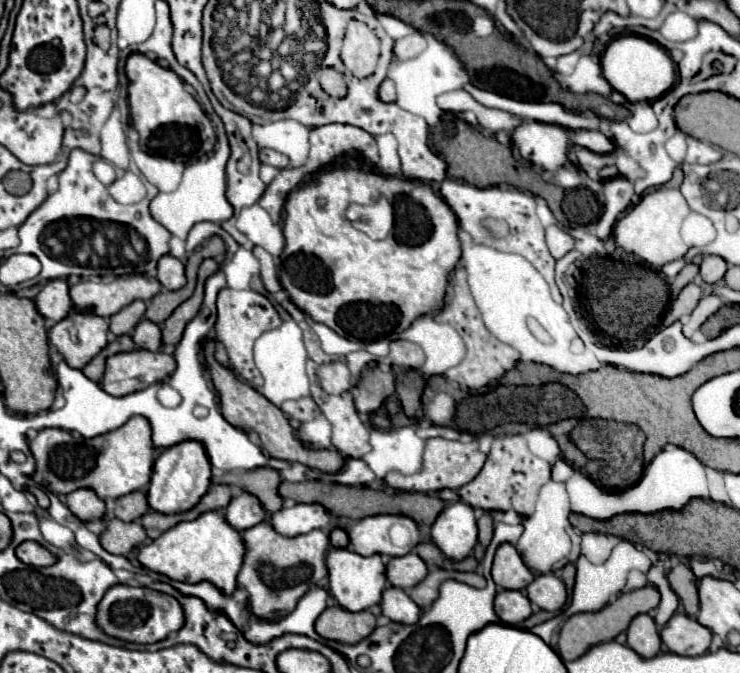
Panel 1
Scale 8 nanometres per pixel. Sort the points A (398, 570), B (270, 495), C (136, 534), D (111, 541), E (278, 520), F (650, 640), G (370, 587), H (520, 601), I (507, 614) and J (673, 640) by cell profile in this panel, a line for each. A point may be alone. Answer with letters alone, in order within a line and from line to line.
A
B
C D
E
F
G
H I
J

